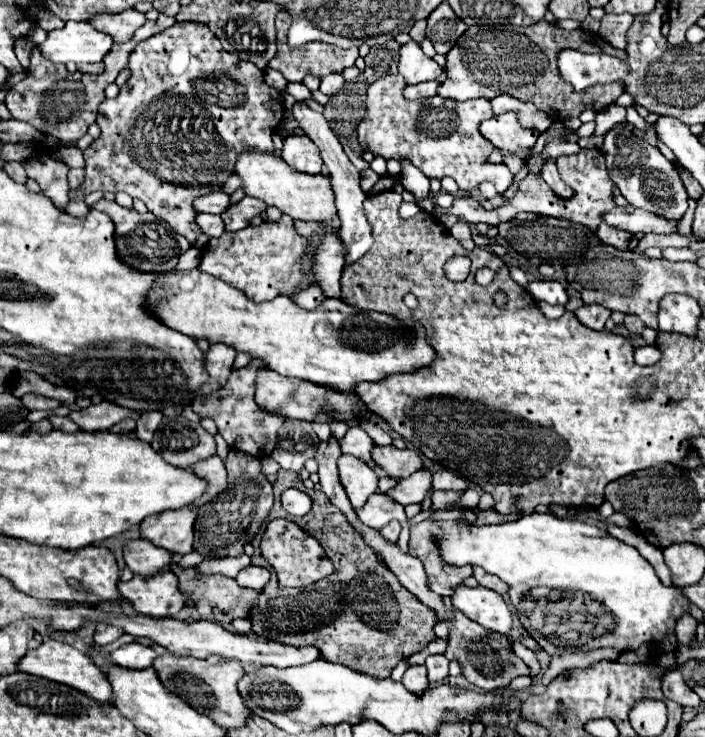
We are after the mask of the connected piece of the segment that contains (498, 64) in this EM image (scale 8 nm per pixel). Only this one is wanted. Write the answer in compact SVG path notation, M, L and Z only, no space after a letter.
M540 21L532 27L516 25L492 25L492 27L468 27L466 33L446 55L446 81L438 87L438 95L452 101L466 99L494 99L502 93L512 95L520 101L530 101L538 109L546 111L554 121L566 121L578 117L582 111L602 111L612 105L620 93L624 93L622 83L592 85L586 91L574 91L572 85L562 81L556 65L556 55L560 49L580 49L588 41L602 41L594 33L582 29L564 31L556 25Z

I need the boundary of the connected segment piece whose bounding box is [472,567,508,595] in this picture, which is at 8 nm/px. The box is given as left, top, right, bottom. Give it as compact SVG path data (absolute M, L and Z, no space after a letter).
M478 567L472 571L472 575L478 581L478 585L482 585L482 587L488 587L488 589L502 593L502 595L508 593L508 585L504 585L504 581L500 581L496 575L490 575L490 573L486 573L484 569L478 569Z

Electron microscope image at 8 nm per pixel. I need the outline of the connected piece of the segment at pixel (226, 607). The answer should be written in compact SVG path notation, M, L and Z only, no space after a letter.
M176 563L174 573L180 579L180 589L190 593L192 601L206 597L212 605L212 613L218 623L230 623L236 617L248 617L248 611L254 607L258 591L244 589L236 579L214 573L202 575L198 567L180 567Z

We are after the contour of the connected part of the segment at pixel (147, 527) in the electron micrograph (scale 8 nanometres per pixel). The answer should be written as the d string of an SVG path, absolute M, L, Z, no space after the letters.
M192 507L170 509L158 513L156 517L146 517L140 523L140 533L144 539L152 541L154 545L174 555L186 555L192 551L194 521L196 521L196 511Z

